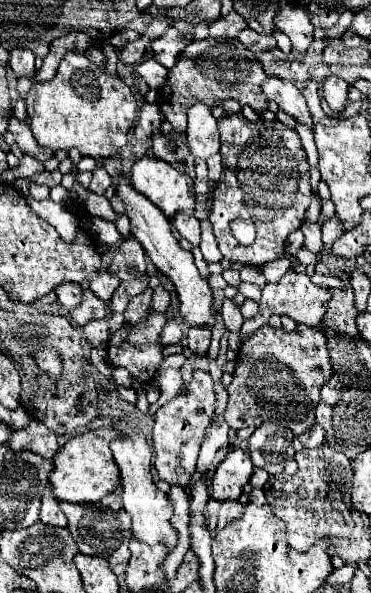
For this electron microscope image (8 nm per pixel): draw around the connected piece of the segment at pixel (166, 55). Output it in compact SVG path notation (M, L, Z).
M168 28L164 36L160 36L158 40L154 40L150 44L152 52L154 52L154 58L164 64L166 68L172 68L176 64L176 58L178 54L188 46L192 44L194 36L192 34L180 34L176 28Z

